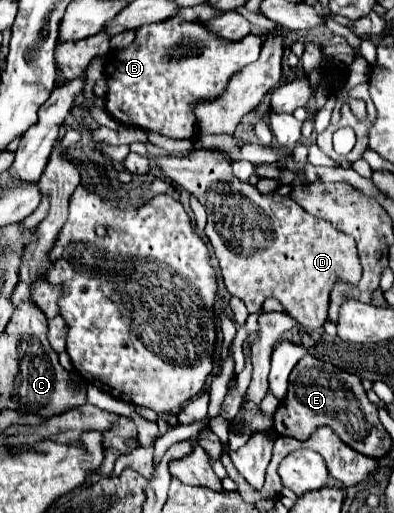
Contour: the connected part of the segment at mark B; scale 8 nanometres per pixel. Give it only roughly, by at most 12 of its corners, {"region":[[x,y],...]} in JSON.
{"region":[[181,16],[105,58],[105,110],[175,140],[261,38],[219,40]]}

